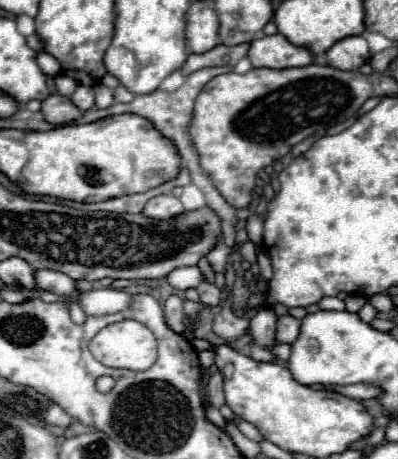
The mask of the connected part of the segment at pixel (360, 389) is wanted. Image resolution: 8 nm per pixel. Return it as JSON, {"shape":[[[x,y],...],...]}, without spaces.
{"shape":[[[327,385],[325,389],[327,389],[327,391],[341,393],[341,395],[347,395],[347,397],[357,399],[357,401],[363,401],[363,399],[375,399],[375,397],[379,395],[379,389],[367,387],[367,385],[347,385],[347,387],[341,387],[341,385]]]}

